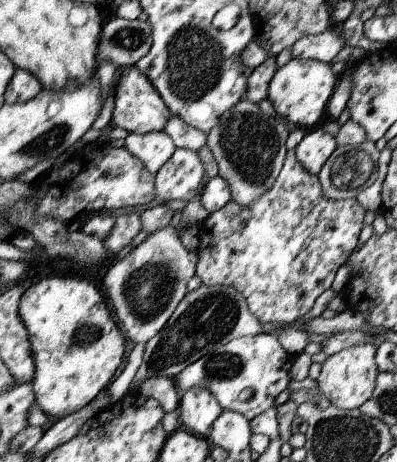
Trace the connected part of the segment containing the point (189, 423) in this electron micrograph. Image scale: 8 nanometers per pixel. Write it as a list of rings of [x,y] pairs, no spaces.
[[[193,388],[180,392],[179,399],[180,427],[198,437],[207,438],[211,424],[223,412],[216,397],[207,388]]]

